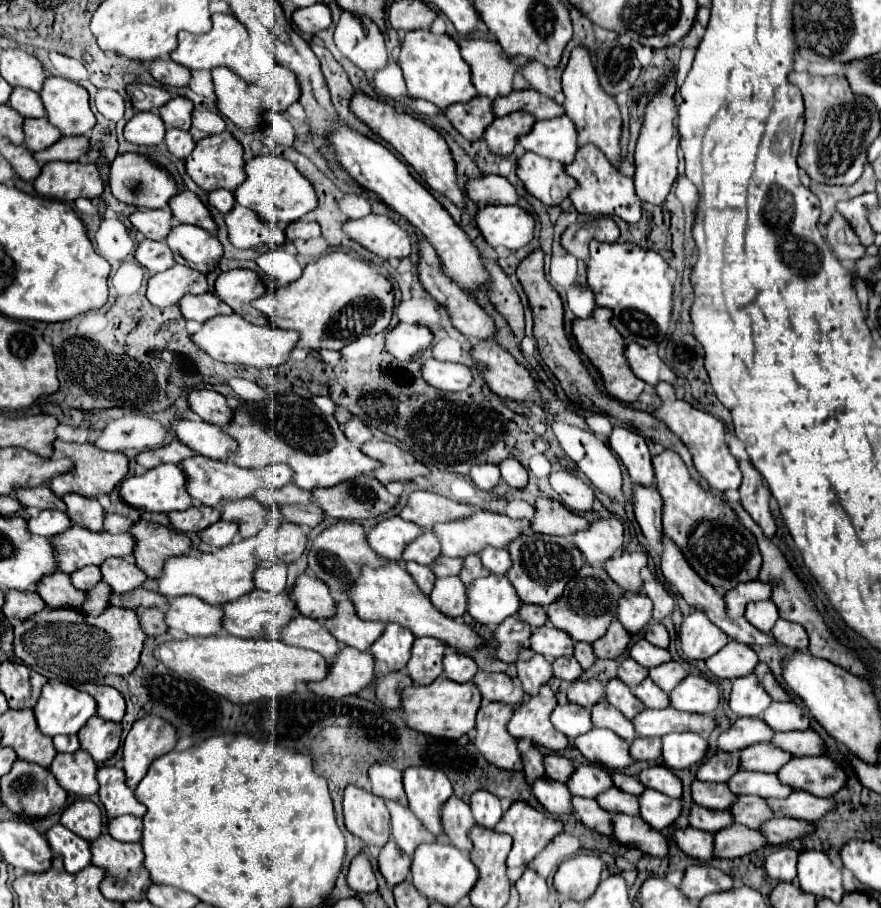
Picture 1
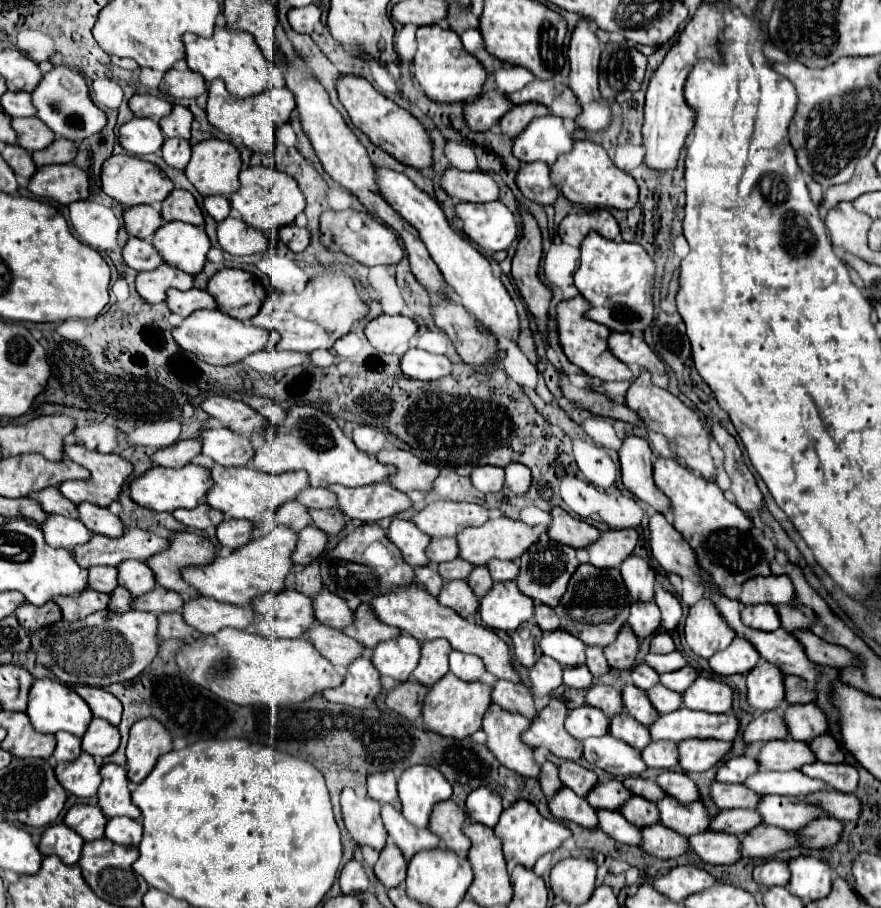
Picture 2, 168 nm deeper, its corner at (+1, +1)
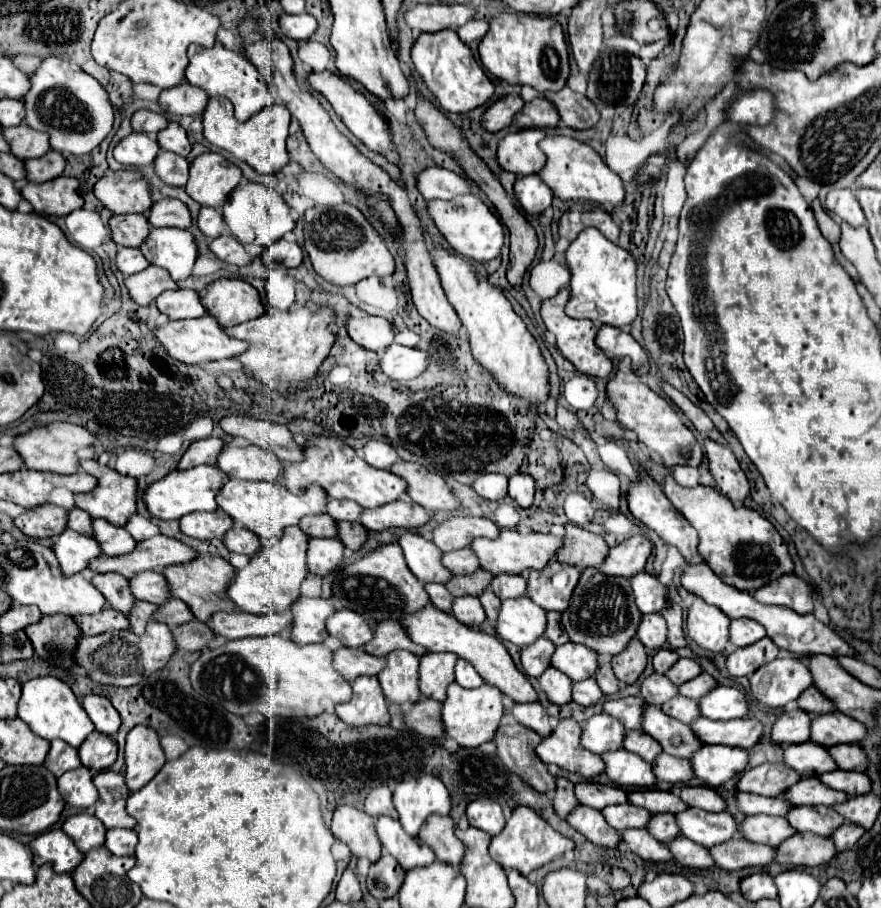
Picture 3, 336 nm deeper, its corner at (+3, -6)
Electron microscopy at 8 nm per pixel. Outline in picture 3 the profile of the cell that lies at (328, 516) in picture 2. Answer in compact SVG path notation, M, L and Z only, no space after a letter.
M339 522L339 538L353 552L361 550L367 542L369 530L361 522Z

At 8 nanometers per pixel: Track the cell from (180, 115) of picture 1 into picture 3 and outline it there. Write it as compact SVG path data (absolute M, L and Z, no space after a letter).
M171 122L165 130L161 130L159 136L157 136L157 142L159 142L161 150L175 152L175 154L179 154L183 158L191 152L191 144L189 144L187 132L177 122Z

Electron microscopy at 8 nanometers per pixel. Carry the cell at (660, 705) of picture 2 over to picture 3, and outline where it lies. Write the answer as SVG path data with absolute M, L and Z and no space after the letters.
M679 696L679 698L673 698L671 702L665 702L661 706L661 710L665 714L669 714L671 718L677 718L681 720L683 724L691 724L697 720L697 716L701 716L701 710L699 710L699 704L695 700L689 700L685 696Z

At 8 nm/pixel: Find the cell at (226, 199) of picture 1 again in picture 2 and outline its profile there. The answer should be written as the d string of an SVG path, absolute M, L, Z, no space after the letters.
M211 195L211 197L205 197L203 201L207 213L215 219L215 221L223 221L229 211L231 211L231 205L229 205L229 199L223 197L223 195Z

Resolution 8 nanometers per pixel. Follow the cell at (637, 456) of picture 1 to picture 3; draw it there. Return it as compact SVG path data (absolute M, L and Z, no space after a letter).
M647 472L641 474L641 480L639 480L637 484L631 484L629 494L627 494L627 502L629 502L631 514L633 514L639 522L643 522L645 526L649 526L665 544L675 546L675 548L683 554L683 558L685 558L687 564L697 564L697 562L703 564L703 562L705 562L705 560L701 558L699 550L697 550L699 536L697 536L695 528L683 518L683 514L681 514L679 510L673 508L673 504L671 504L671 502L667 500L667 496L661 492L661 486L655 484L655 480L653 480Z

